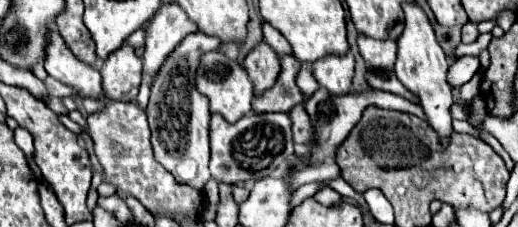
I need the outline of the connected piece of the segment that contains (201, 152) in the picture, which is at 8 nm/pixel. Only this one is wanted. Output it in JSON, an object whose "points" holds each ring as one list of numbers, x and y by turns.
{"points":[[202,32,188,34,164,60,154,82,150,86,150,102,148,102,148,124,152,130,152,148,154,156,164,168,168,168,174,178,182,184,190,184,198,190,210,180,208,172,208,100,204,94,196,90,196,70,200,66,200,58,216,50,220,44,210,36,202,36]]}

